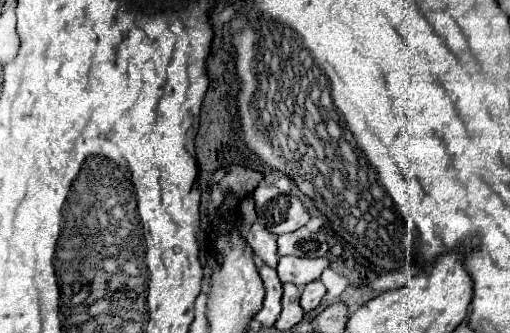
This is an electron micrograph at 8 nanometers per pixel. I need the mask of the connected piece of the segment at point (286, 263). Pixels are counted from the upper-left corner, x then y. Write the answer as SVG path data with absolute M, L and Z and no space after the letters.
M282 256L278 262L278 276L282 282L292 282L296 286L306 286L320 278L320 274L330 266L328 258L296 258Z

